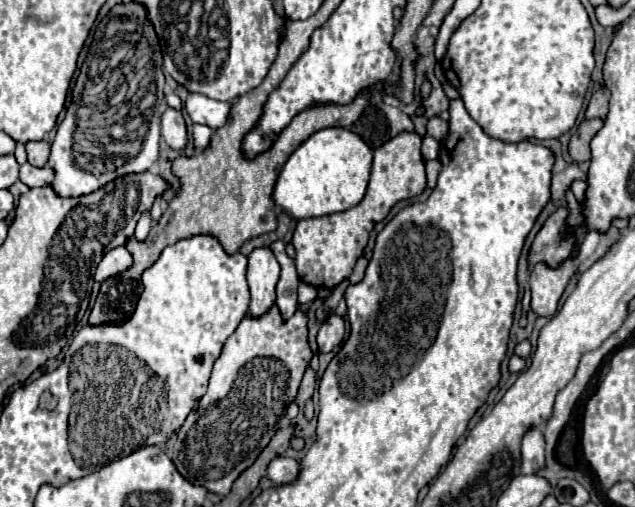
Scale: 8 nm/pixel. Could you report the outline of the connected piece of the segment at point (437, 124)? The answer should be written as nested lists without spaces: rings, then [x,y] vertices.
[[[432,116],[432,118],[428,120],[426,136],[432,136],[434,140],[442,142],[442,140],[444,140],[444,136],[448,136],[448,122],[446,122],[446,120],[442,120],[442,118]]]

